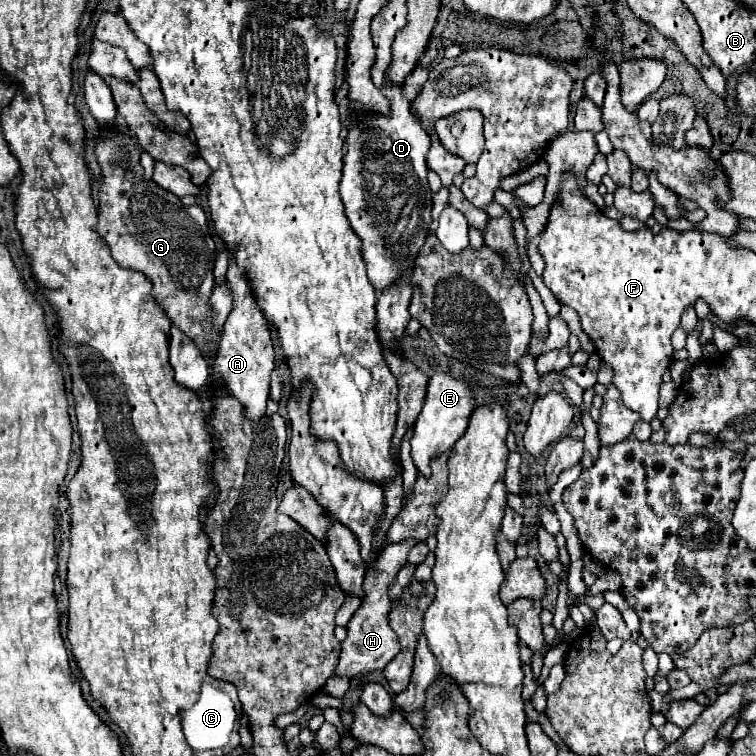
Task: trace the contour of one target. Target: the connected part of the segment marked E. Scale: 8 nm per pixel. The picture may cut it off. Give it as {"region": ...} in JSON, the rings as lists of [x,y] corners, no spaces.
{"region":[[[435,373],[429,379],[427,399],[425,399],[425,405],[423,405],[419,417],[417,417],[417,423],[413,427],[413,437],[411,437],[411,447],[413,447],[411,457],[413,457],[413,463],[419,469],[419,473],[423,473],[425,477],[431,477],[429,461],[439,453],[451,451],[455,441],[459,437],[463,437],[463,433],[467,431],[467,425],[469,425],[471,409],[475,409],[475,405],[477,405],[475,395],[463,377]]]}

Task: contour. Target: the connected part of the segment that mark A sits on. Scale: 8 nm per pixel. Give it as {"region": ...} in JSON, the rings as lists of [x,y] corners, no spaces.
{"region":[[[231,263],[227,269],[227,281],[229,289],[233,291],[233,309],[223,325],[217,357],[213,359],[213,373],[227,389],[227,393],[245,405],[247,417],[251,421],[257,421],[265,415],[265,403],[269,397],[269,375],[275,369],[273,329],[271,323],[263,317],[255,295],[251,295],[247,277],[243,277],[243,271],[235,263]]]}

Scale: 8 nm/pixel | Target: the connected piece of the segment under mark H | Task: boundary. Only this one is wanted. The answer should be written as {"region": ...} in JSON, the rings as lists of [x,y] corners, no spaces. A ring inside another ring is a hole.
{"region":[[[419,541],[387,543],[383,553],[379,553],[379,561],[375,561],[375,565],[371,565],[371,569],[367,569],[365,581],[363,581],[365,599],[347,627],[347,639],[343,641],[341,659],[339,659],[339,665],[335,669],[337,675],[353,679],[353,677],[383,669],[399,653],[399,641],[395,637],[395,631],[389,627],[389,611],[391,611],[389,587],[395,583],[399,569],[407,563],[407,555],[417,543]]]}

